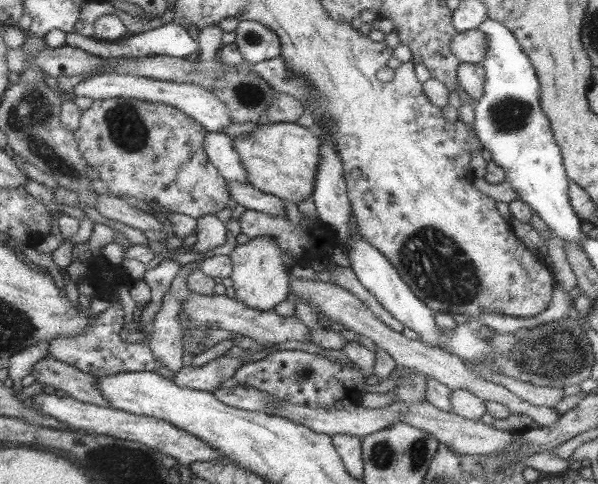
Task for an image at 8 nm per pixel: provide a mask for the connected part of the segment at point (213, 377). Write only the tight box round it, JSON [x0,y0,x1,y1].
[173,355,246,393]

